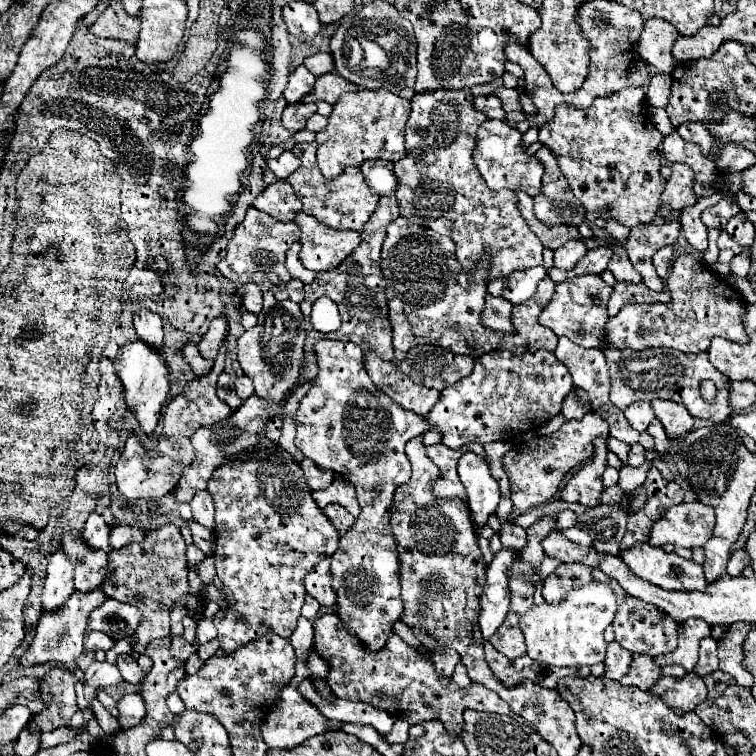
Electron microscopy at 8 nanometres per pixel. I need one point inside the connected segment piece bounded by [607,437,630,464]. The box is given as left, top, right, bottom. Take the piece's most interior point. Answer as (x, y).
(621, 449)

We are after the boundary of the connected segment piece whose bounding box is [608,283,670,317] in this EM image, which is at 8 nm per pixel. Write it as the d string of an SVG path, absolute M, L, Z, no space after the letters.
M616 283L608 301L608 315L616 315L626 303L668 303L666 291L650 291L644 283Z

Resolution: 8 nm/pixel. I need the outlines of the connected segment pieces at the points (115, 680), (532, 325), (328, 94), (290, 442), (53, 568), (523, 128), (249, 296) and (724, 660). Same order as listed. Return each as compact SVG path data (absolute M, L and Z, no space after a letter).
M94 661L86 673L84 673L84 679L86 679L86 685L84 685L84 695L86 695L86 701L90 701L98 687L100 685L118 685L122 681L120 675L120 669L116 669L116 665L110 665L110 663L98 663Z
M398 217L388 225L388 235L382 245L382 275L386 279L388 295L388 319L392 325L392 345L394 361L402 361L408 349L416 345L438 345L458 355L480 357L494 349L508 349L514 355L526 351L534 353L538 349L554 351L558 337L538 325L538 315L544 305L550 303L554 293L554 281L546 275L536 293L520 305L513 305L512 321L514 333L490 331L480 325L480 313L484 309L484 267L476 269L472 277L464 273L462 265L456 259L456 245L450 237L432 233L420 225L412 225L408 219Z
M328 73L318 77L316 81L316 89L304 97L306 103L318 103L318 101L326 101L330 105L334 105L342 93L350 93L350 91L358 91L356 85L348 83L344 77L340 77L338 73Z
M284 417L282 437L280 437L278 445L280 445L286 453L290 453L290 457L292 457L296 463L300 463L300 461L304 459L304 455L300 455L300 449L296 449L296 445L294 445L294 421L292 421L292 417Z
M58 551L52 555L48 563L48 575L42 589L42 611L52 613L64 605L64 601L74 591L74 567L64 555L64 551Z
M508 113L508 115L506 115L506 123L508 123L510 127L518 129L520 133L526 133L526 131L530 129L530 125L528 125L528 117L526 117L524 113Z
M246 283L242 287L242 297L244 297L244 309L250 313L260 313L262 311L262 291L254 283Z
M734 623L728 627L728 633L722 641L718 641L718 657L720 669L730 673L738 685L752 687L752 675L744 667L744 637L750 631L750 623Z

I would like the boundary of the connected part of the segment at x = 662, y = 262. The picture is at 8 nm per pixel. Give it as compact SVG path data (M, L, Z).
M662 247L662 249L652 257L652 263L654 263L654 267L656 267L656 271L658 271L658 275L660 275L662 279L668 277L668 271L670 271L670 267L672 267L672 261L674 261L674 247Z

